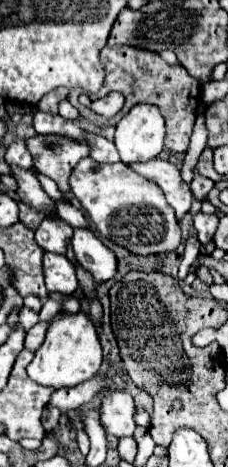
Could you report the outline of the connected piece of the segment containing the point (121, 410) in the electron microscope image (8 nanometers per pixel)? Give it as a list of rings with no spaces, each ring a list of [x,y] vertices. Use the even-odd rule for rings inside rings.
[[[110,391],[102,399],[102,423],[106,433],[118,437],[132,437],[134,423],[134,399],[128,391]]]

